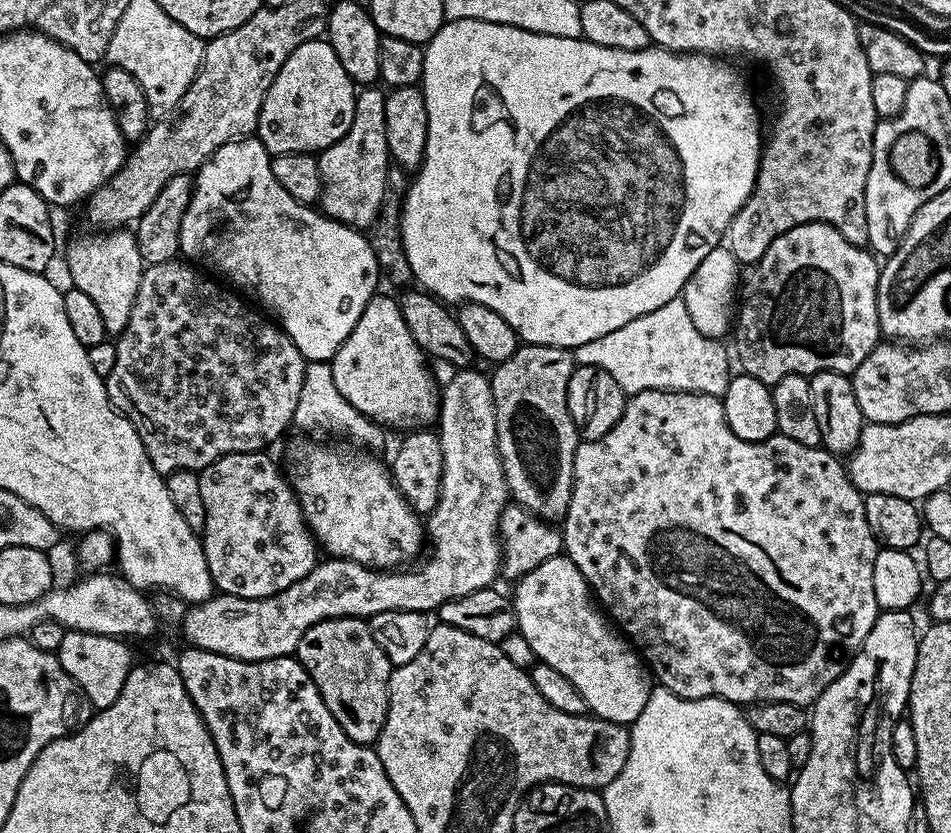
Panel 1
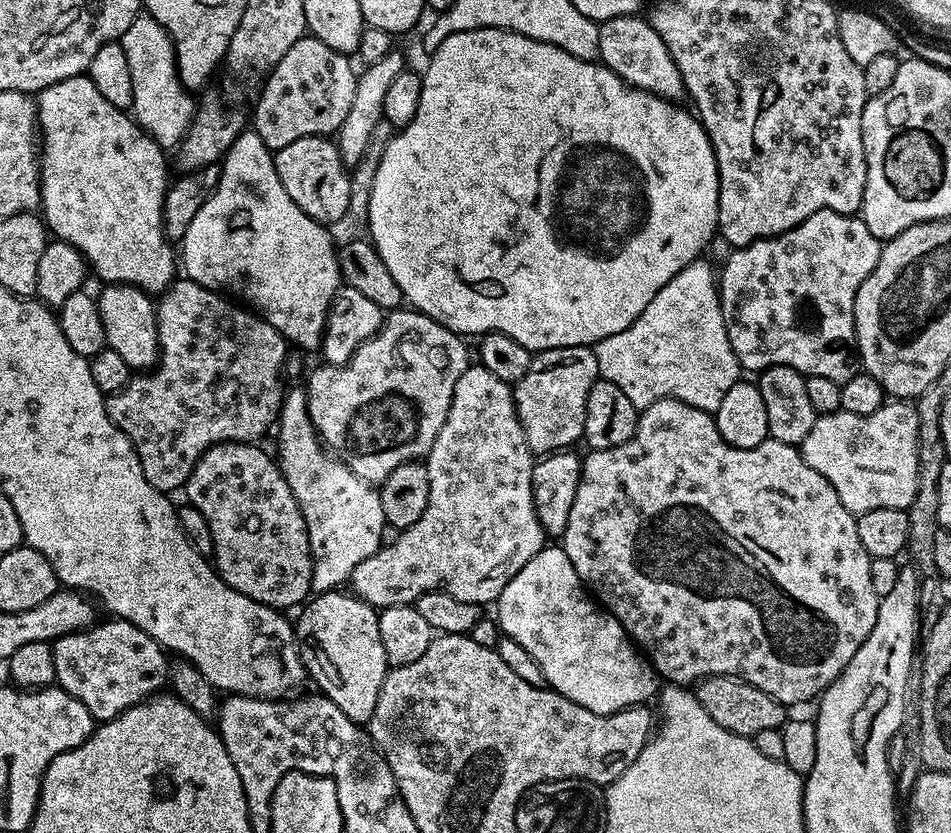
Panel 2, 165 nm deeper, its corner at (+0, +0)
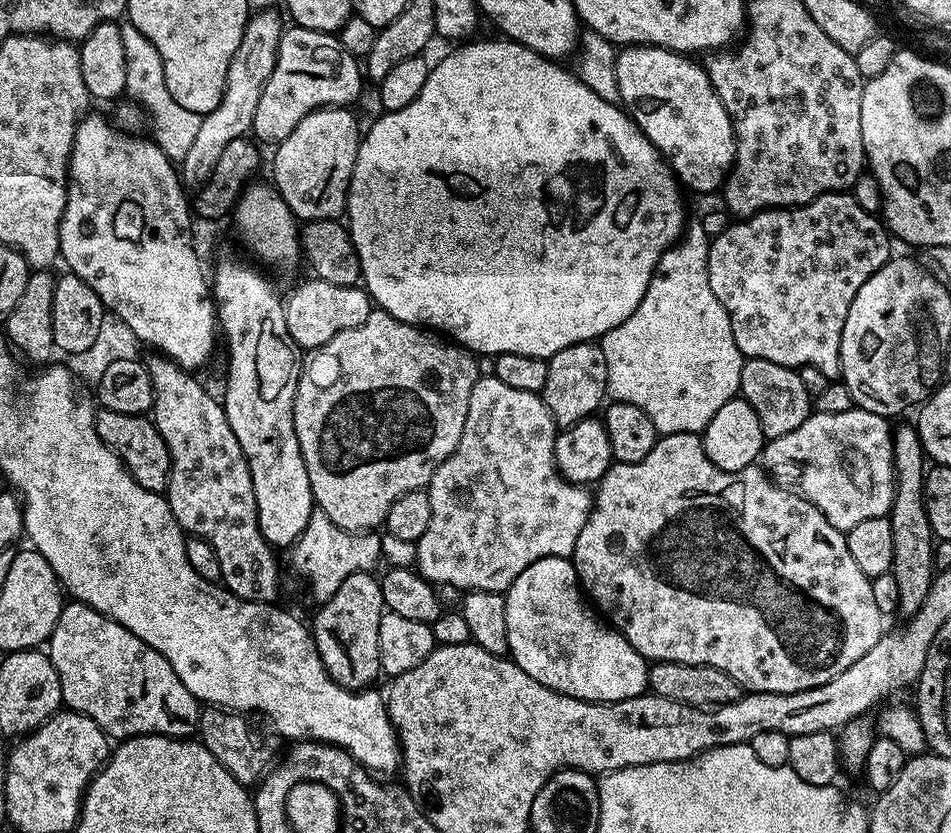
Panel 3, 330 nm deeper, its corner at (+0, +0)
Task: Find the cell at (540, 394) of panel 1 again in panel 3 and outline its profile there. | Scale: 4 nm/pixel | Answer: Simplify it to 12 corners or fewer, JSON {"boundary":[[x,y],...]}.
{"boundary":[[599,343],[547,357],[542,399],[557,429],[601,411],[608,396]]}

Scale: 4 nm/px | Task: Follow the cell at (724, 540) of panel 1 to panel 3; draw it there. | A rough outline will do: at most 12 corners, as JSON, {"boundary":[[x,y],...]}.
{"boundary":[[697,433],[570,557],[649,662],[830,682],[886,631],[840,532]]}

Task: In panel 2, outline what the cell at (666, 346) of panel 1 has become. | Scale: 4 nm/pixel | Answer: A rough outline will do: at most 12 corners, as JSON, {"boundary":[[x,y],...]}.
{"boundary":[[690,261],[594,346],[637,410],[715,414],[742,369],[713,265]]}

